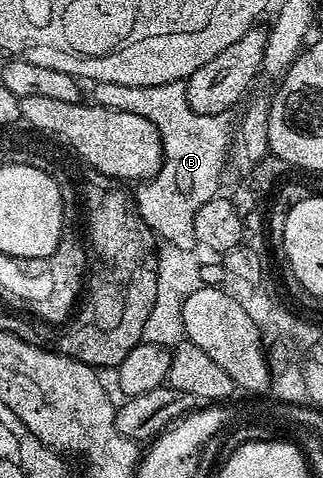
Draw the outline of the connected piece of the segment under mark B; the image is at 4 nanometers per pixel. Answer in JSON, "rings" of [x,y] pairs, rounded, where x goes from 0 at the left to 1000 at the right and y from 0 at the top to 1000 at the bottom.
{"rings":[[[297,172],[282,178],[282,215],[402,238],[440,238],[495,274],[508,339],[480,368],[443,379],[415,402],[421,435],[471,483],[511,510],[588,525],[610,517],[601,490],[601,448],[625,423],[684,400],[681,366],[706,322],[703,241],[601,238],[576,213],[570,176],[502,180],[378,180],[365,172]]]}

